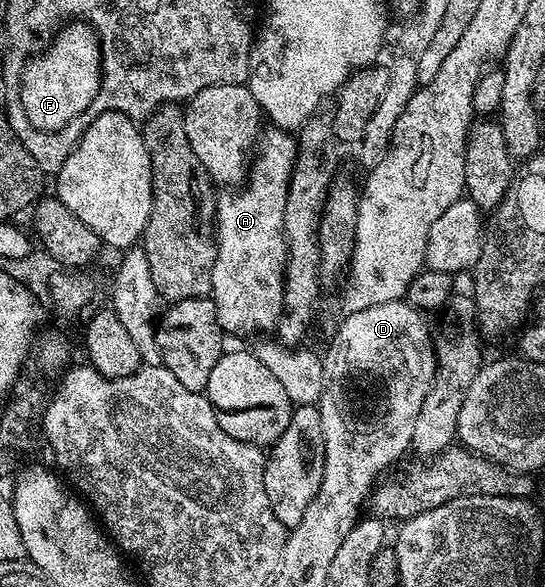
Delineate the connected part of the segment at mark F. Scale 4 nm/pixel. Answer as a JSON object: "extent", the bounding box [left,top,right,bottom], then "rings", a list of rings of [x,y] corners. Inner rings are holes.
{"extent":[19,19,102,133],"rings":[[[74,19],[63,24],[51,38],[47,47],[23,66],[22,78],[19,81],[19,108],[25,113],[25,118],[37,130],[49,133],[60,130],[61,127],[77,120],[86,109],[93,106],[102,81],[102,49],[98,34],[86,22]]]}

